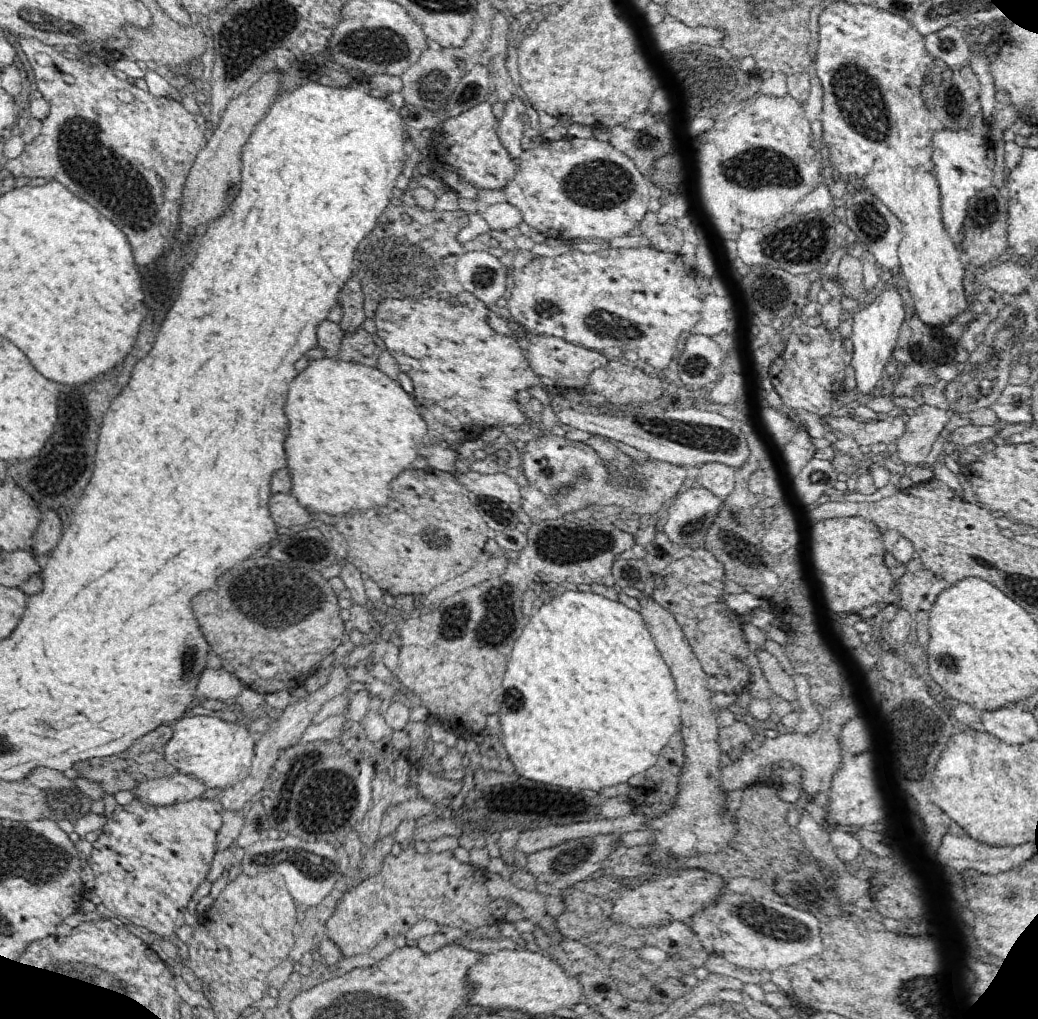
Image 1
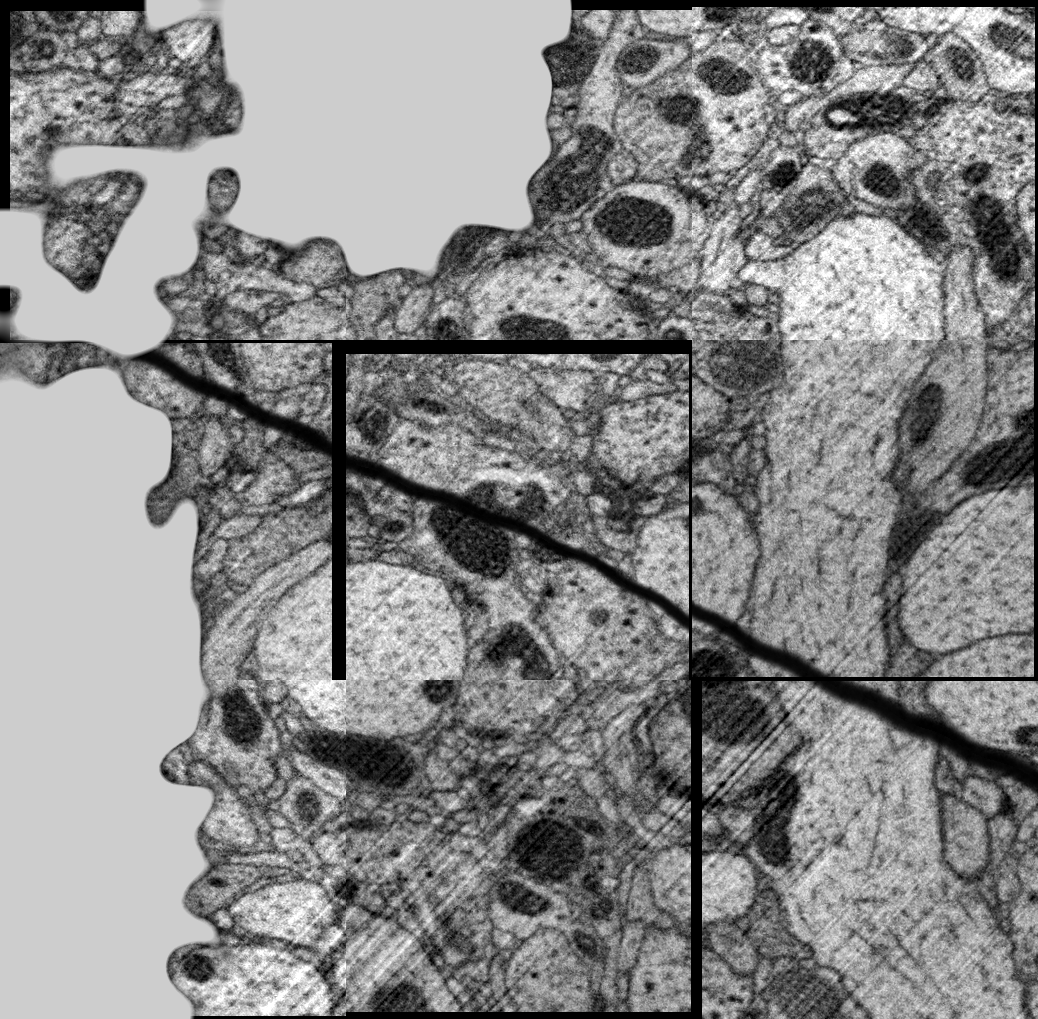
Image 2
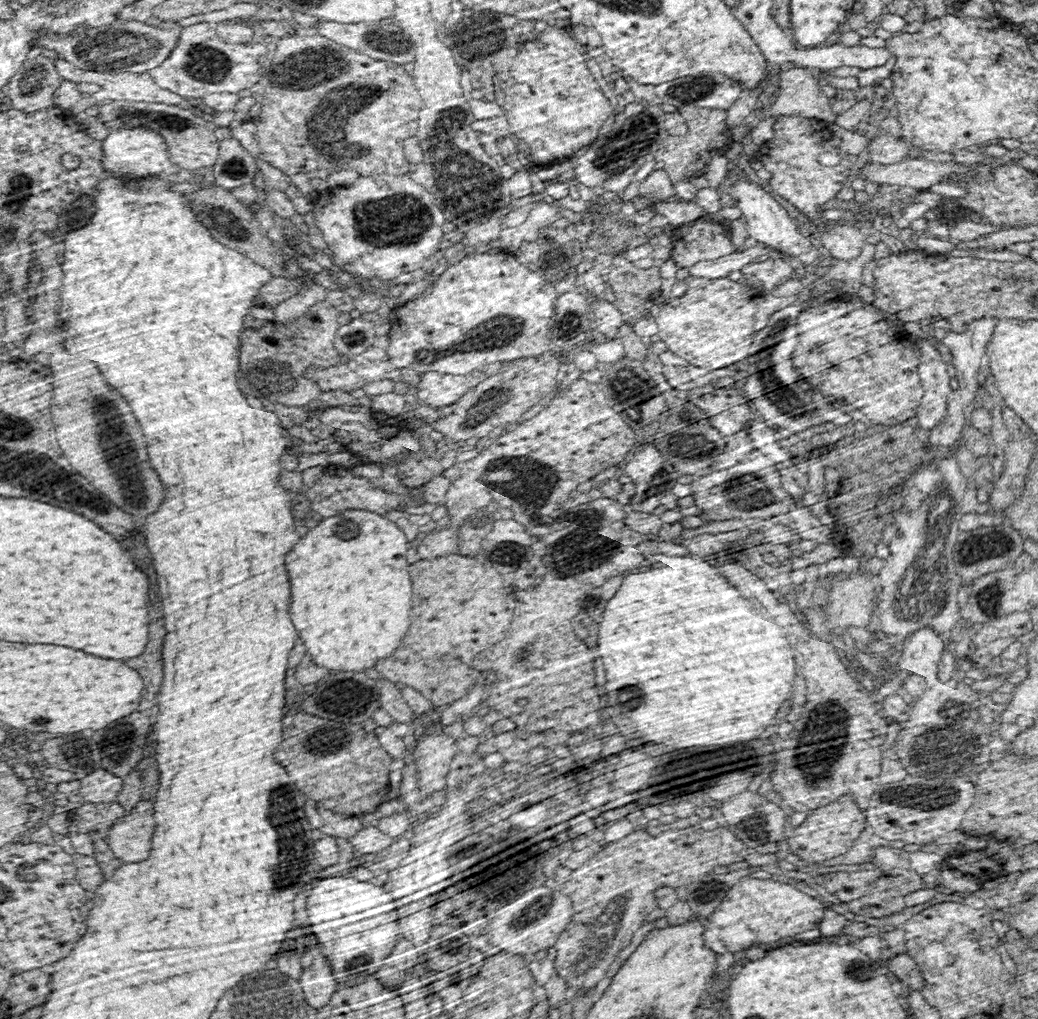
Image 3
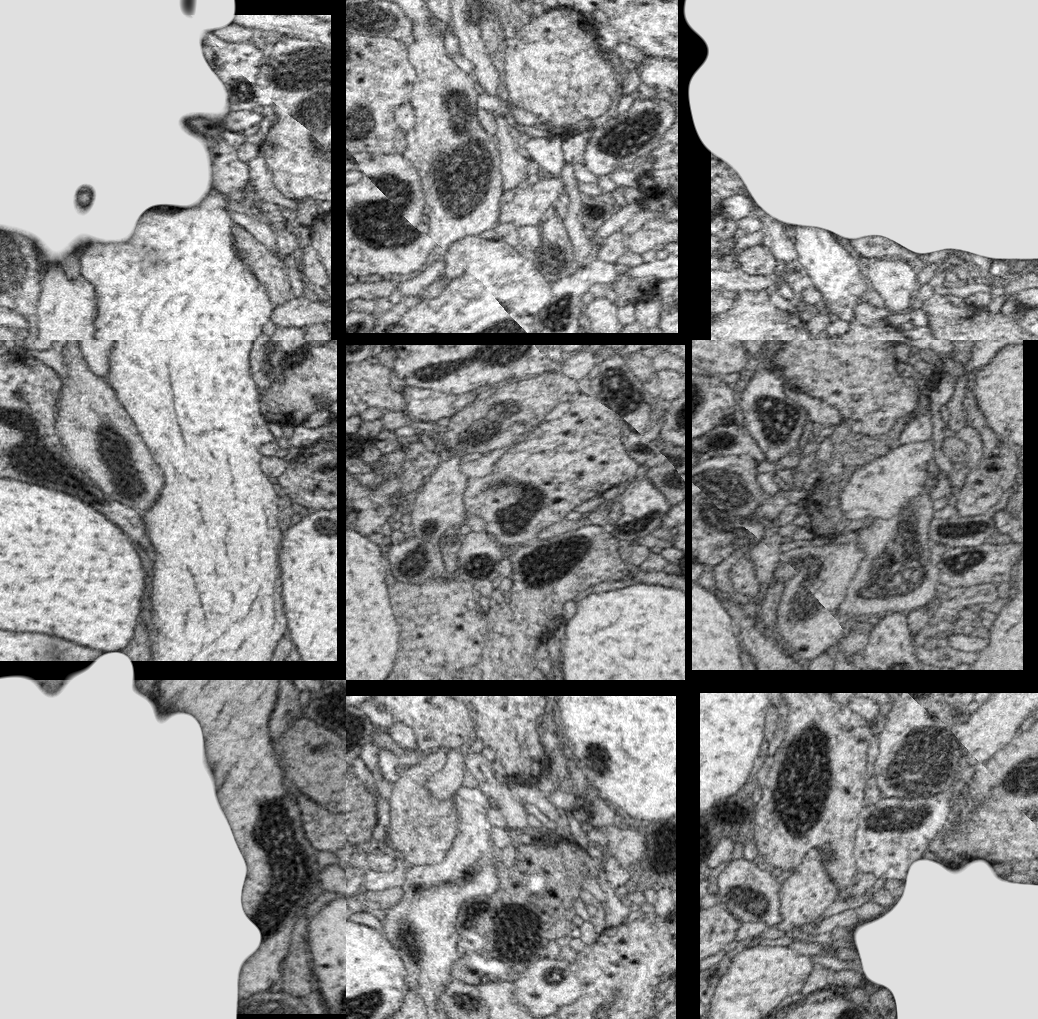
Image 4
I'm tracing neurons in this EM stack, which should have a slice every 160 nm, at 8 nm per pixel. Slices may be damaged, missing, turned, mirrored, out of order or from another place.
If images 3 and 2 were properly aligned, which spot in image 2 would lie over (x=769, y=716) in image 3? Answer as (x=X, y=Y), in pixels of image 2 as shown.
(x=302, y=707)

